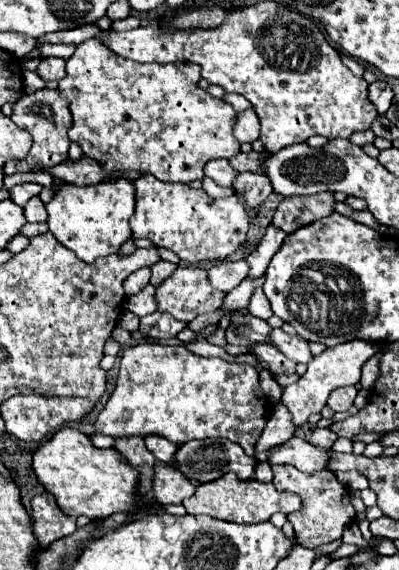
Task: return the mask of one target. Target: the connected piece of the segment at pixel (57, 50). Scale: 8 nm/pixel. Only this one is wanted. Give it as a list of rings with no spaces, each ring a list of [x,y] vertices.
[[[37,45],[37,49],[41,49],[43,57],[61,57],[61,59],[69,59],[75,51],[75,45]]]

